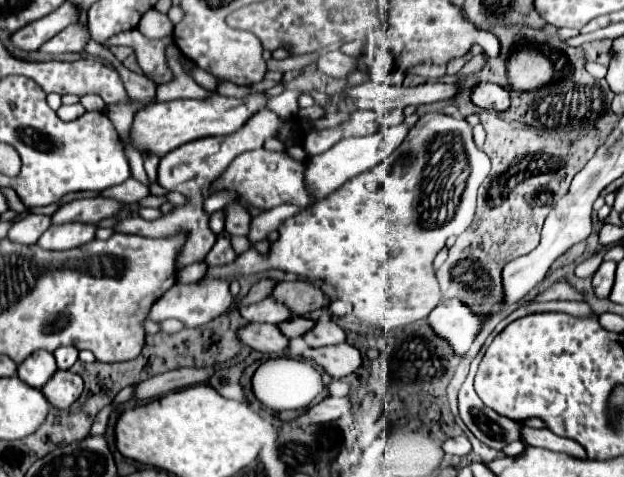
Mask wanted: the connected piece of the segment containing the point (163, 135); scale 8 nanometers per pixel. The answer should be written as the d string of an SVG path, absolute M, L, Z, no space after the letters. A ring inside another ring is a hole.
M215 94L209 100L171 100L149 104L147 108L135 114L129 130L129 142L135 150L139 150L139 154L165 156L167 152L191 140L205 136L225 136L239 130L257 110L261 110L267 104L267 100L267 96L247 96L239 100Z

